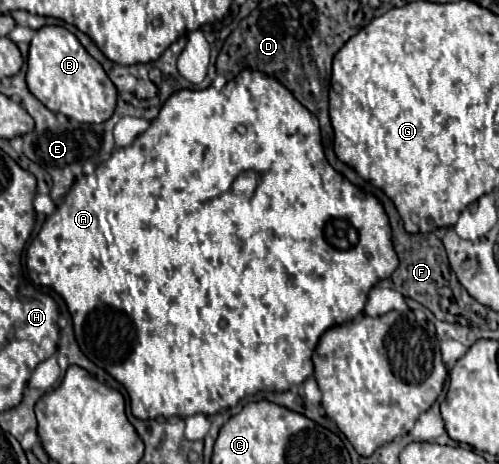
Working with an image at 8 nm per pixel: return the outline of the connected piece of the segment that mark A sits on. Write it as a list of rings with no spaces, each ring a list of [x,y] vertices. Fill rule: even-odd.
[[[251,69],[241,71],[221,89],[211,85],[203,91],[183,89],[173,93],[145,133],[131,145],[115,149],[113,155],[97,167],[95,175],[86,176],[71,187],[27,249],[27,273],[31,281],[57,291],[65,299],[81,351],[127,389],[131,413],[137,419],[167,419],[173,415],[185,419],[195,413],[215,415],[235,407],[249,393],[287,391],[293,385],[301,385],[313,375],[311,357],[323,333],[361,315],[369,291],[379,281],[389,279],[395,267],[399,267],[399,259],[381,203],[371,193],[351,185],[327,163],[315,115],[277,79]],[[237,125],[243,125],[247,131],[243,135],[237,133]]]

